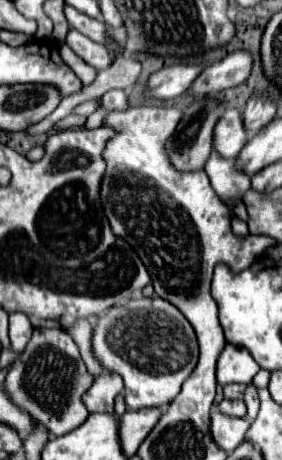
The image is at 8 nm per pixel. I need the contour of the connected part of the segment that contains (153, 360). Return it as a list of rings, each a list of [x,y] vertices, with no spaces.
[[[160,297],[132,299],[124,307],[112,307],[106,315],[98,317],[92,347],[102,367],[118,373],[124,379],[124,399],[128,409],[168,405],[180,393],[182,383],[198,363],[198,341],[192,325],[174,305]]]

